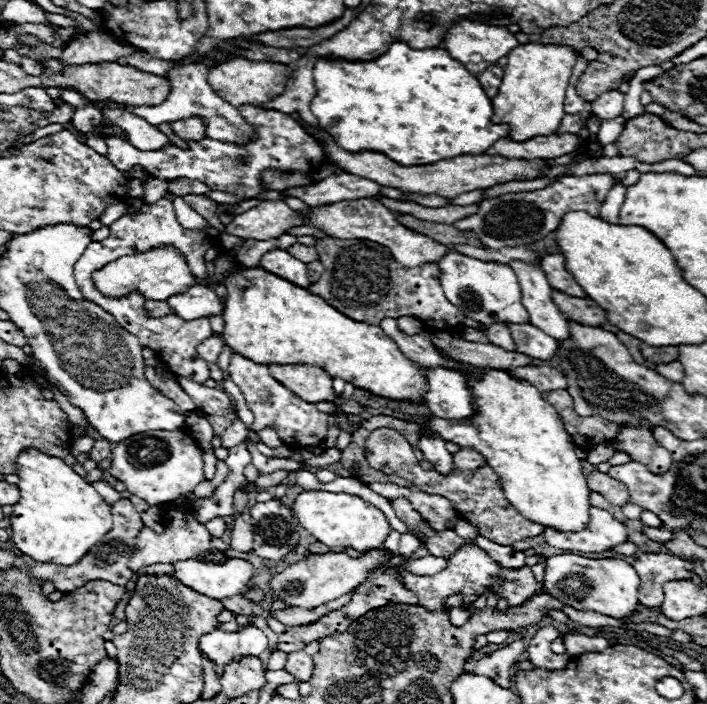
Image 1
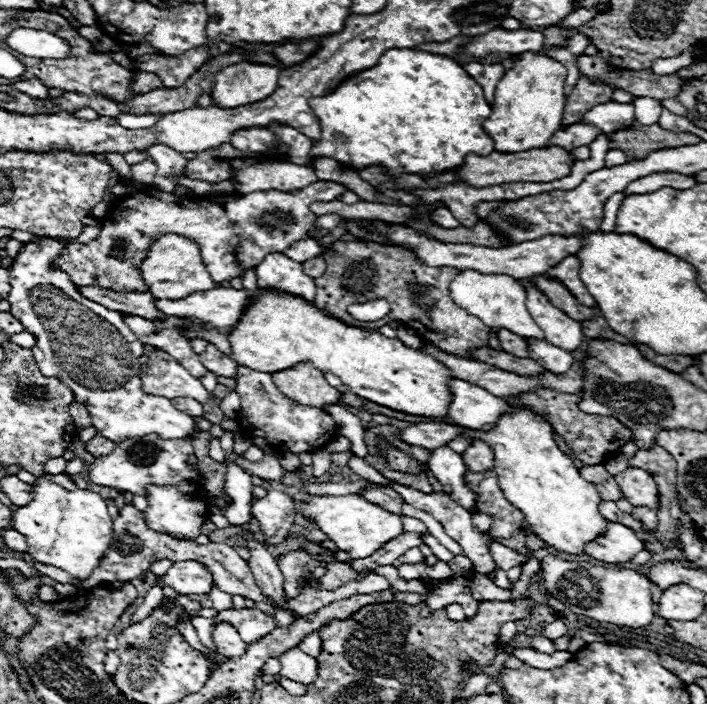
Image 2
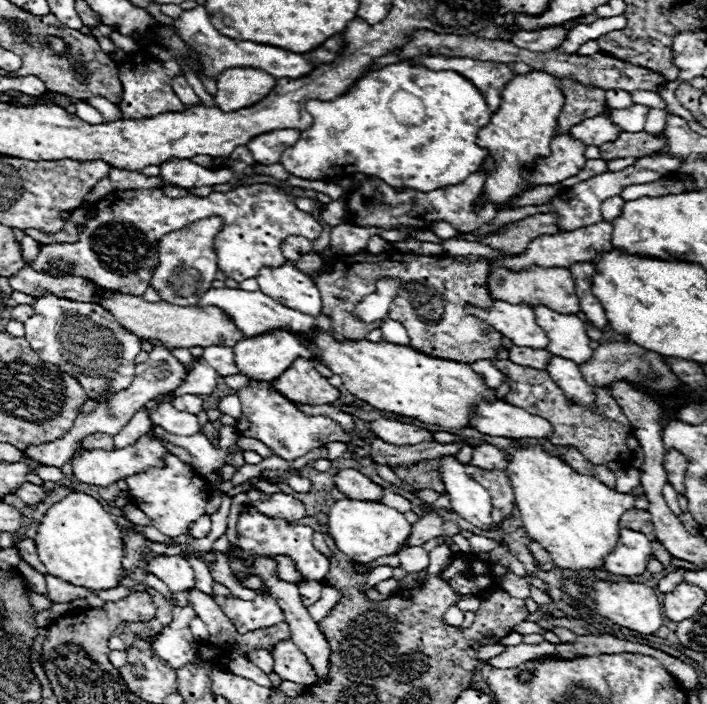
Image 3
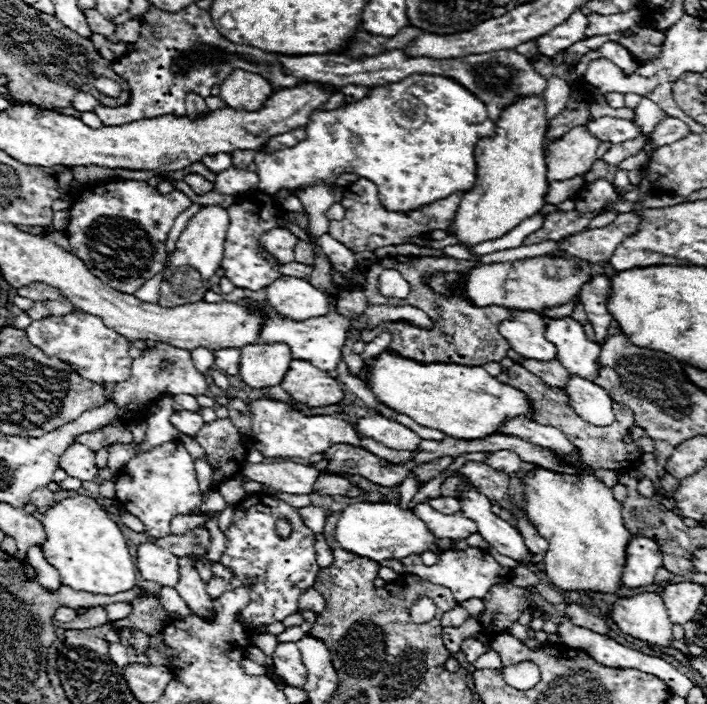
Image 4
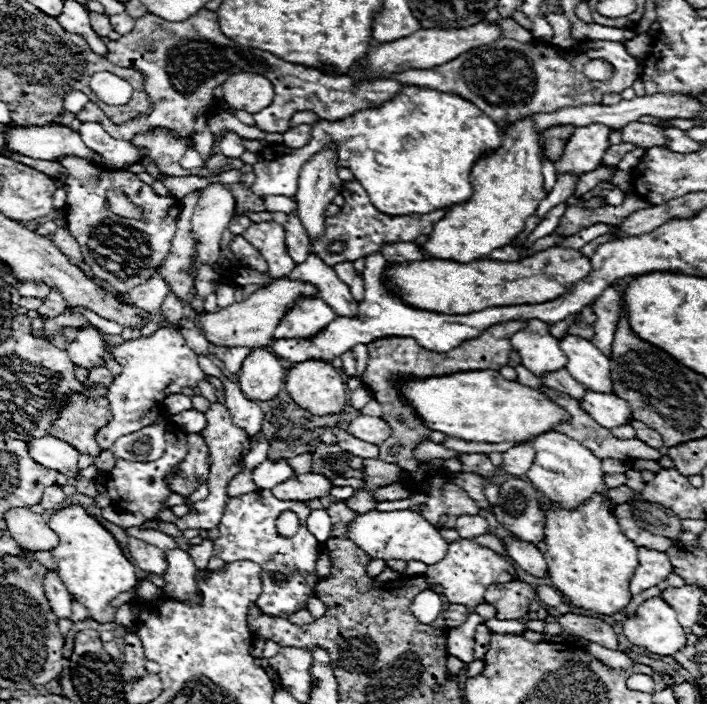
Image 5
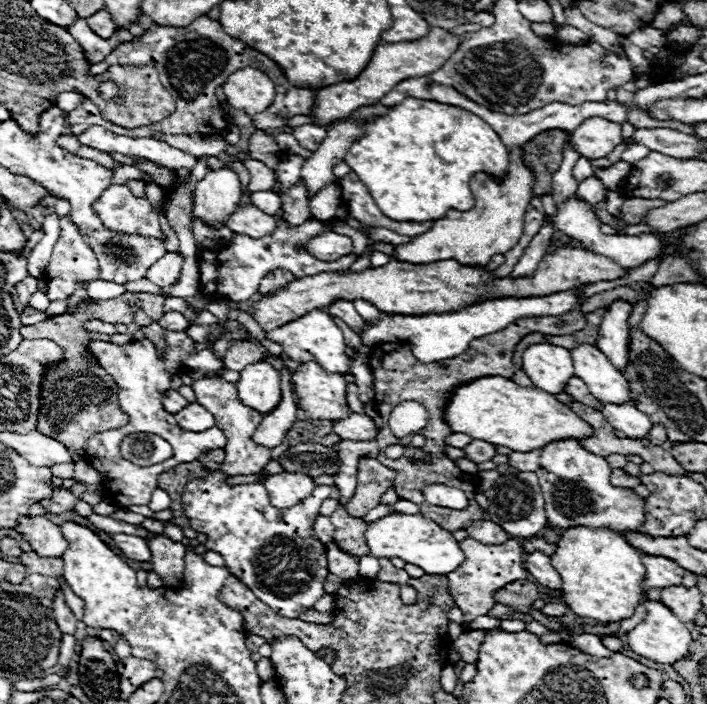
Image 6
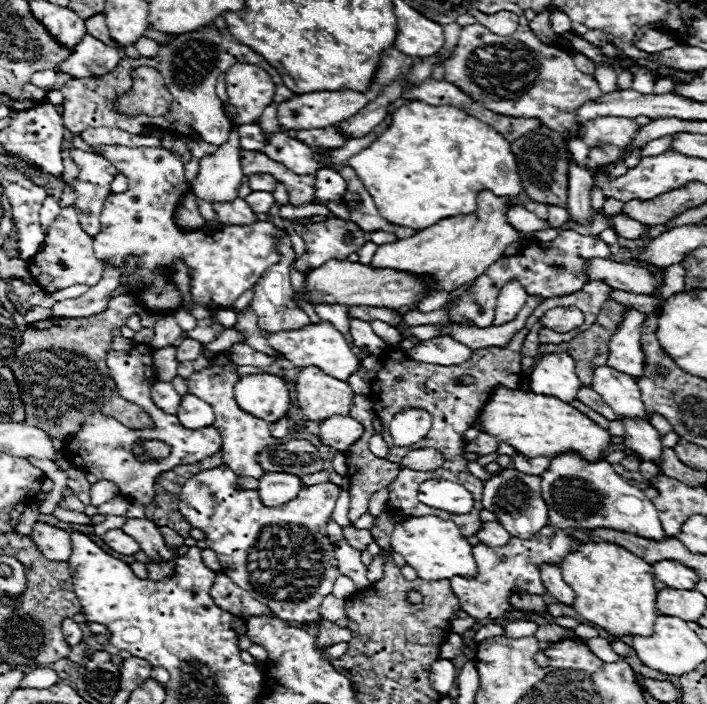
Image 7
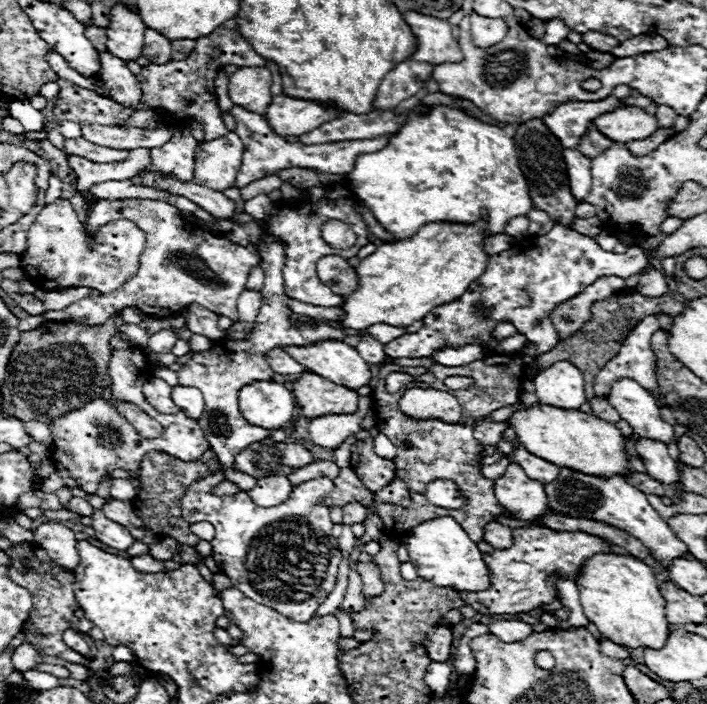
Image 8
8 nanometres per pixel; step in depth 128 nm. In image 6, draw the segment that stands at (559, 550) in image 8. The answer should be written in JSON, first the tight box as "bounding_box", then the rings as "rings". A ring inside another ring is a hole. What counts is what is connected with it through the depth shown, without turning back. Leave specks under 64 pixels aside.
{"bounding_box":[446,536,556,624],"rings":[[[538,536],[530,538],[524,546],[520,546],[518,540],[508,540],[504,544],[482,544],[472,538],[460,540],[458,546],[460,550],[464,550],[464,562],[456,570],[452,570],[452,574],[446,574],[446,578],[448,578],[448,588],[456,606],[464,612],[464,624],[470,624],[474,618],[488,614],[488,610],[496,604],[494,600],[496,590],[504,588],[506,584],[514,580],[522,580],[530,576],[524,562],[530,552],[540,550],[546,556],[550,556],[554,554],[554,548],[556,548],[556,544],[546,544]]]}

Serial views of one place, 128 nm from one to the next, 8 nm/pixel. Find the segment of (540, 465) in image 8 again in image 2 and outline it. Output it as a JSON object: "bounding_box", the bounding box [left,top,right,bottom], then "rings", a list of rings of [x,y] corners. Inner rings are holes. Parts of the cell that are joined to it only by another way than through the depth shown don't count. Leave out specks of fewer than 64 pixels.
{"bounding_box":[462,442,494,470],"rings":[[[472,442],[466,452],[462,454],[464,458],[464,466],[468,466],[468,470],[490,470],[494,466],[494,456],[492,456],[492,448],[486,446],[484,442]]]}

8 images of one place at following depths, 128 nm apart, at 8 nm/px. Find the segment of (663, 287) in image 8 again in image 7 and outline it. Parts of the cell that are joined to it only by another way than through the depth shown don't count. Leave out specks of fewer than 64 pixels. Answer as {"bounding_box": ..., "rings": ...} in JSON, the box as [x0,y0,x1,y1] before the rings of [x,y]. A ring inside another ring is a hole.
{"bounding_box":[588,258,656,294],"rings":[[[590,258],[588,260],[588,280],[606,282],[610,288],[636,292],[636,294],[652,294],[656,290],[656,276],[638,266],[620,264],[608,258]]]}

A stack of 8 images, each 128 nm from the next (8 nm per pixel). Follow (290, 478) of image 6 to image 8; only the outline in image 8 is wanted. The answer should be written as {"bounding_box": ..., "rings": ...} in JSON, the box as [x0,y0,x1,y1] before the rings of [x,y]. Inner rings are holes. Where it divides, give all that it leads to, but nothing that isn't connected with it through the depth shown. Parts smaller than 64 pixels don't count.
{"bounding_box":[248,476,294,508],"rings":[[[272,476],[272,478],[258,478],[256,486],[248,490],[248,496],[264,508],[276,506],[280,502],[286,502],[292,494],[294,484],[286,476]]]}

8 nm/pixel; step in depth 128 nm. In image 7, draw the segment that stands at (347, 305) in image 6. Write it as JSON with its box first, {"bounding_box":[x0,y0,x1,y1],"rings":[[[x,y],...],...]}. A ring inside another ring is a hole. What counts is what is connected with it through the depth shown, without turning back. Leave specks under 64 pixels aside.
{"bounding_box":[348,316,386,356],"rings":[[[348,316],[348,320],[350,320],[350,334],[352,334],[352,340],[354,340],[356,346],[360,346],[362,350],[366,350],[370,354],[376,354],[376,356],[386,348],[382,338],[378,338],[372,332],[368,322],[358,320],[358,318],[350,318],[350,316]]]}

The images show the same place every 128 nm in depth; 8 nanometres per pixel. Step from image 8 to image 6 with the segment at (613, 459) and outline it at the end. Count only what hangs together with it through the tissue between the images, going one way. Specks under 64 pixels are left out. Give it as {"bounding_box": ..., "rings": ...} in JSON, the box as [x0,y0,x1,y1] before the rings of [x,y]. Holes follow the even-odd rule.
{"bounding_box":[444,376,592,452],"rings":[[[484,376],[468,384],[460,384],[444,408],[444,422],[448,422],[452,432],[462,432],[474,440],[484,440],[494,446],[506,446],[514,452],[530,452],[552,440],[592,434],[592,428],[566,404],[558,402],[554,394],[534,386],[522,388],[502,376]]]}

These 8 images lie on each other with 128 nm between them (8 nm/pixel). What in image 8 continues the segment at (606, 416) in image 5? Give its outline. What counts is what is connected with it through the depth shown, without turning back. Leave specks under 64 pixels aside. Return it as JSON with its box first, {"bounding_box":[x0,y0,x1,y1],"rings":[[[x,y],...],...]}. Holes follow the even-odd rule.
{"bounding_box":[636,438,678,484],"rings":[[[638,438],[636,442],[636,452],[642,458],[648,476],[656,478],[662,484],[674,484],[678,482],[678,468],[676,460],[670,458],[666,444],[648,440],[648,438]]]}

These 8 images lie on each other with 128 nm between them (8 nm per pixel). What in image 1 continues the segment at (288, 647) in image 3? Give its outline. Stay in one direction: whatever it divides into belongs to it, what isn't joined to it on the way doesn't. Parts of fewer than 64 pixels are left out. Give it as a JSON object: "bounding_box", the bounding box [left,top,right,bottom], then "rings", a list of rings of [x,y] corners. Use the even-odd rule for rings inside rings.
{"bounding_box":[284,652,314,682],"rings":[[[306,652],[288,654],[288,662],[286,662],[284,670],[288,670],[290,674],[294,674],[294,678],[300,680],[300,682],[308,682],[312,678],[312,672],[314,672],[312,656],[308,656]]]}

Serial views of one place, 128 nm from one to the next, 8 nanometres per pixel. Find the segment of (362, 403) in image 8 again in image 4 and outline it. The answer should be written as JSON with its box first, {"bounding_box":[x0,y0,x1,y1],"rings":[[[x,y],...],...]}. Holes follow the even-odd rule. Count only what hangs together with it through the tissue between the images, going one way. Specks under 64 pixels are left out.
{"bounding_box":[356,416,422,450],"rings":[[[384,416],[360,418],[356,422],[356,430],[394,450],[414,450],[422,442],[422,438],[416,432]]]}

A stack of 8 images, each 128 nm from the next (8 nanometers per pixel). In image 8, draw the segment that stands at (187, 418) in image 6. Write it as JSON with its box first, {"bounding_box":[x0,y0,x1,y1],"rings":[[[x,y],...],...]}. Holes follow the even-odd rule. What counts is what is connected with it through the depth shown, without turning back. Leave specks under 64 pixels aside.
{"bounding_box":[172,386,204,418],"rings":[[[174,386],[172,388],[172,400],[180,408],[182,414],[188,414],[188,418],[200,418],[204,414],[204,396],[198,388],[188,386]]]}

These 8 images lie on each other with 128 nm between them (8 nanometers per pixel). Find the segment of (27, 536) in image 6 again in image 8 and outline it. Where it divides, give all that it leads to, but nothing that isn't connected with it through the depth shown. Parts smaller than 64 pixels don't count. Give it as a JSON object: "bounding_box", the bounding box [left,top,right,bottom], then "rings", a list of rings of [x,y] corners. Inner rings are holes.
{"bounding_box":[34,522,78,572],"rings":[[[46,522],[40,524],[34,530],[34,544],[42,550],[48,552],[48,556],[58,564],[64,566],[66,570],[74,572],[78,566],[78,550],[76,550],[76,536],[74,532],[56,522]]]}

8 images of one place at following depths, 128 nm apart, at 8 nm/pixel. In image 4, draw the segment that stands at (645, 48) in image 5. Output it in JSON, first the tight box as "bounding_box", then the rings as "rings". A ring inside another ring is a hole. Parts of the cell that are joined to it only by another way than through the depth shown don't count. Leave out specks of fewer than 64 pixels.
{"bounding_box":[618,26,666,64],"rings":[[[648,26],[630,36],[622,36],[618,44],[624,46],[636,58],[636,62],[642,64],[642,62],[650,62],[652,58],[660,56],[664,38],[666,38],[666,30],[656,30]]]}

